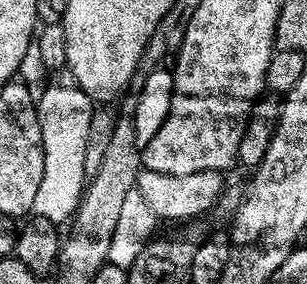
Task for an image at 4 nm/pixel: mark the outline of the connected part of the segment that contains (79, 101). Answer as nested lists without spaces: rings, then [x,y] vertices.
[[[67,81],[59,85],[48,84],[37,100],[44,145],[44,169],[32,212],[61,225],[72,218],[75,200],[80,198],[87,183],[87,143],[89,133],[93,131],[95,107],[84,90]]]

